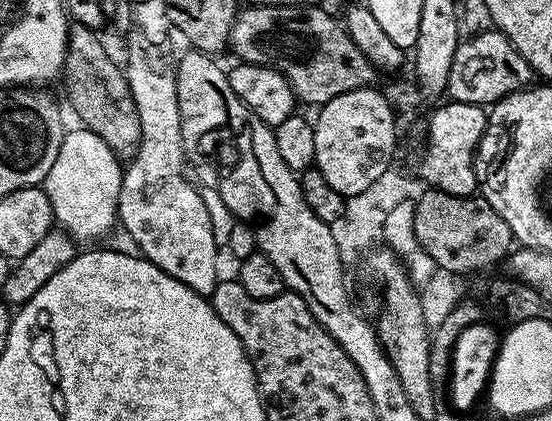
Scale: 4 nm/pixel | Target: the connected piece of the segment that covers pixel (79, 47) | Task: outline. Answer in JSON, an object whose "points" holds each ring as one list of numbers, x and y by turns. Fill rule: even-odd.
{"points":[[74,24,69,30,69,50,65,53,63,82,69,105,84,128,99,135,118,155,132,154,140,143,139,112,128,89,122,66,111,61,94,30]]}

